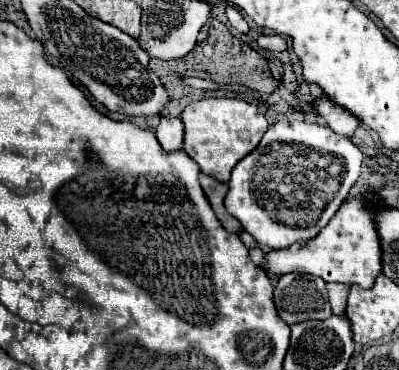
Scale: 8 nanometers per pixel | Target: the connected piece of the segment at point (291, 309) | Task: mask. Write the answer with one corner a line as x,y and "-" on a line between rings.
281,275
275,285
275,305
287,325
309,319
329,319
331,315
325,281
313,275

